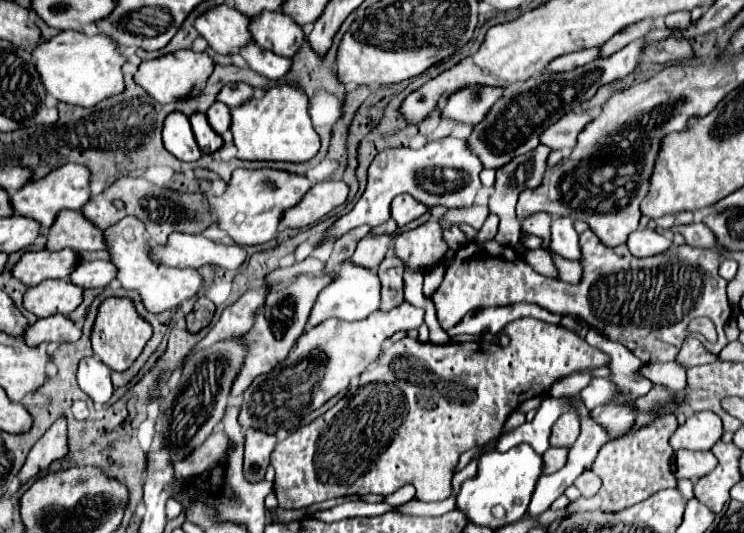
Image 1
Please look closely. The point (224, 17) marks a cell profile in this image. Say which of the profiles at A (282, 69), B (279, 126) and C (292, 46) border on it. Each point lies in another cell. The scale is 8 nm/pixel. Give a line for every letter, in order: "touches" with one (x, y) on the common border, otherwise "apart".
A: touches (245, 46)
B: apart
C: touches (250, 30)

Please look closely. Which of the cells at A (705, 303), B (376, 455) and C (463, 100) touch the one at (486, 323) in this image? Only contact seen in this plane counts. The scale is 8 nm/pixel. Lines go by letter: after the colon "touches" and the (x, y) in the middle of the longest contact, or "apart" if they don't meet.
A: touches (507, 305)
B: touches (532, 317)
C: apart

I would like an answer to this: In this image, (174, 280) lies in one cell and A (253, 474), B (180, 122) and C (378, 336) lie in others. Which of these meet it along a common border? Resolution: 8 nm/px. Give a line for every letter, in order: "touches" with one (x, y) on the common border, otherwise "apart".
A: apart
B: apart
C: apart

